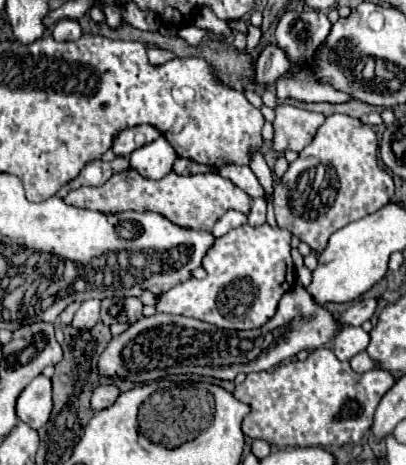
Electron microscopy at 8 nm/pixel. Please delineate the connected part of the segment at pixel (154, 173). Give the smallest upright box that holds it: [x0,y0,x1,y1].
[130,136,178,180]

